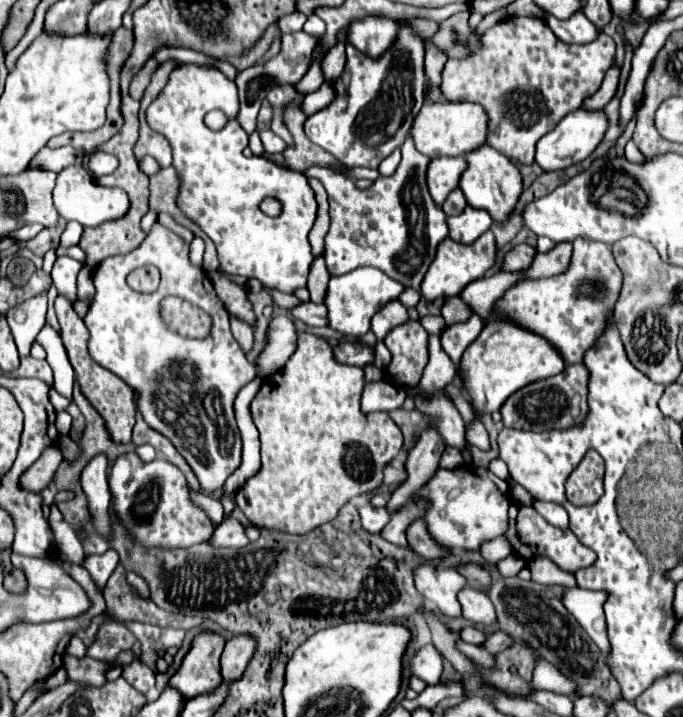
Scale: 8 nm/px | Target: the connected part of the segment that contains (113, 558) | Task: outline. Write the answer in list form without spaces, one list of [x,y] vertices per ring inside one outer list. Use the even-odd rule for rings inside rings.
[[[108,548],[108,552],[104,552],[104,554],[92,554],[90,558],[84,560],[84,568],[96,580],[96,586],[100,590],[104,590],[106,580],[114,572],[116,564],[118,564],[118,552],[114,552],[114,548]]]

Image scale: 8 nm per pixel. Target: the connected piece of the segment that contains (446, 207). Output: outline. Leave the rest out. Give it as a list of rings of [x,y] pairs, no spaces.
[[[454,188],[454,190],[448,194],[446,202],[442,204],[442,210],[446,212],[446,216],[456,216],[456,214],[460,214],[464,208],[466,208],[466,198],[464,198],[464,194],[462,194],[460,188]]]

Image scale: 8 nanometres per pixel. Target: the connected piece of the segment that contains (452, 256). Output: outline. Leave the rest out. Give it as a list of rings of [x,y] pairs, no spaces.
[[[490,230],[484,232],[474,244],[454,244],[454,240],[446,238],[444,244],[438,246],[434,264],[430,264],[430,268],[424,276],[424,282],[420,288],[422,296],[426,300],[458,296],[468,282],[482,278],[486,274],[486,270],[494,266],[494,256],[496,256],[496,244],[494,244],[494,234]]]

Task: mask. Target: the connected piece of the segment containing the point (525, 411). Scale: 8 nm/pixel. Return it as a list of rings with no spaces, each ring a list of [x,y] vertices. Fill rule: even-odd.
[[[568,364],[560,374],[536,380],[528,384],[526,388],[520,388],[514,392],[500,408],[502,422],[508,428],[518,430],[534,430],[534,432],[546,432],[552,428],[568,428],[572,424],[582,422],[588,414],[586,404],[586,384],[588,384],[588,370],[584,364]]]

